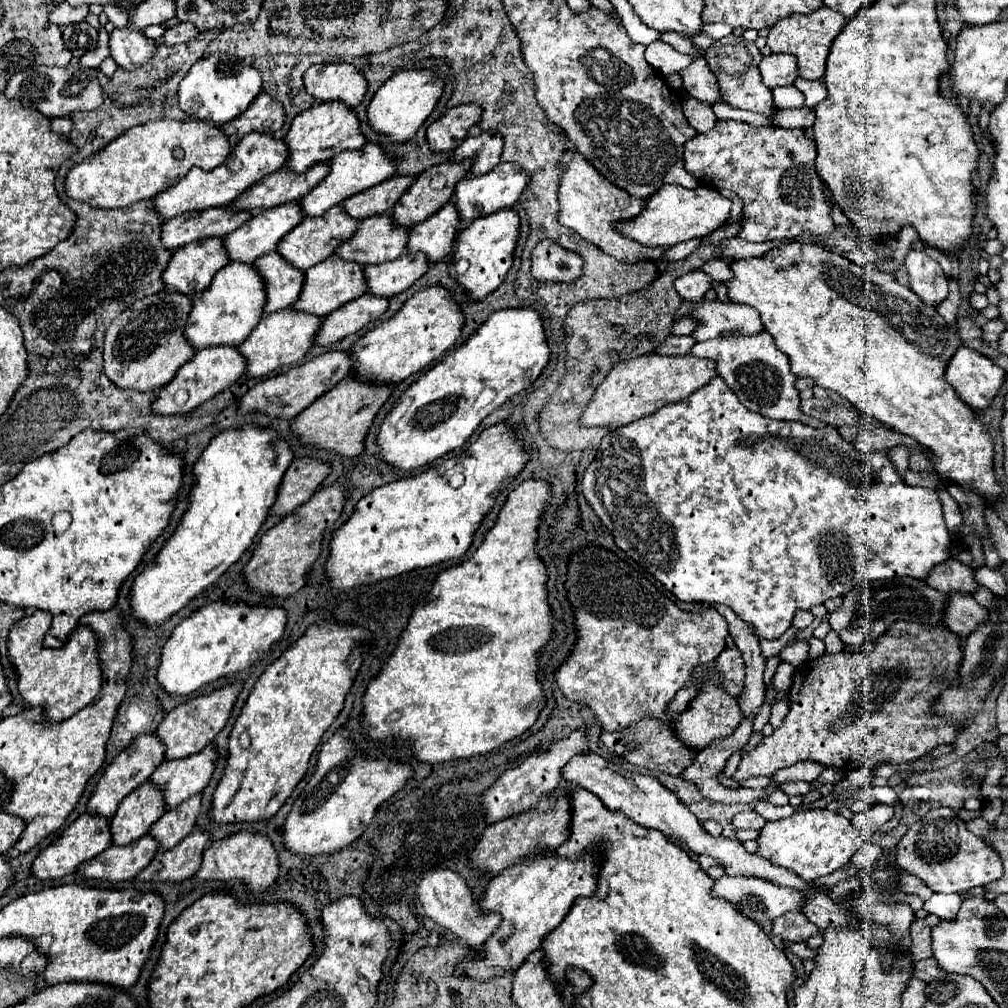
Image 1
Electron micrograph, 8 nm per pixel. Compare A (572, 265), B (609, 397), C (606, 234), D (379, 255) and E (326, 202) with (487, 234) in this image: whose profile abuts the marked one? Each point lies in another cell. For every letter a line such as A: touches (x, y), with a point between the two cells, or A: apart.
A: apart
B: apart
C: apart
D: apart
E: apart

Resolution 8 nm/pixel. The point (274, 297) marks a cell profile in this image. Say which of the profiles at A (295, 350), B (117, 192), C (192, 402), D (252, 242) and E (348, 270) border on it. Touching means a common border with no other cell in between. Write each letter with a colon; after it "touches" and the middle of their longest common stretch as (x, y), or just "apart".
A: touches (275, 311)
B: apart
C: apart
D: touches (261, 255)
E: touches (299, 291)

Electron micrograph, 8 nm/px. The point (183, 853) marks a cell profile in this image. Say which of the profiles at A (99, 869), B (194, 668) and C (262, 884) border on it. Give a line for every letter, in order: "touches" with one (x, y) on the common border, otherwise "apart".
A: touches (148, 864)
B: apart
C: touches (201, 861)

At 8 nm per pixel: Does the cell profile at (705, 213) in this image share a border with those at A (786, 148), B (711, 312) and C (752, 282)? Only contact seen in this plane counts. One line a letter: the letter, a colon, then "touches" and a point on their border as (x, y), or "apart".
A: touches (709, 187)
B: apart
C: apart

